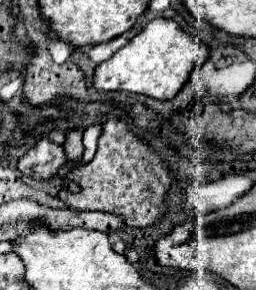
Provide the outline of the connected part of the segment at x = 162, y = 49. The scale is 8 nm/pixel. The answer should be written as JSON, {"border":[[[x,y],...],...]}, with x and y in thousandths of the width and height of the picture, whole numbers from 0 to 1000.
{"border":[[[672,66],[586,72],[492,162],[375,231],[367,300],[383,314],[516,314],[609,341],[672,341],[734,279],[766,231],[813,203],[813,162],[719,107]]]}

